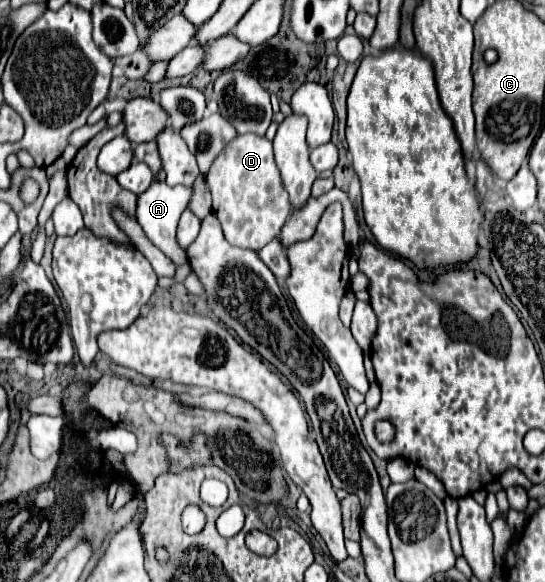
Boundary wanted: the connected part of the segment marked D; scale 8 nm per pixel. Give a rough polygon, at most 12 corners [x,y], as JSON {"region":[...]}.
{"region":[[236,136],[206,180],[232,246],[290,216],[270,140]]}

